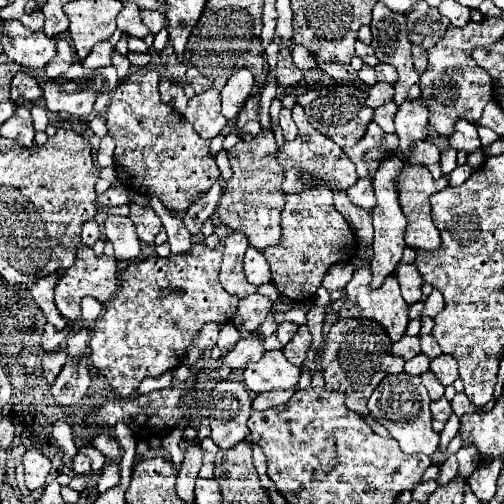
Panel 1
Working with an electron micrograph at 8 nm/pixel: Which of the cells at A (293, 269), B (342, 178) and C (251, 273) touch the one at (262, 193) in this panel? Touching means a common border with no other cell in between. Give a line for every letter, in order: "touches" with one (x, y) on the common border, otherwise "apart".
A: touches (279, 225)
B: touches (281, 171)
C: touches (255, 248)

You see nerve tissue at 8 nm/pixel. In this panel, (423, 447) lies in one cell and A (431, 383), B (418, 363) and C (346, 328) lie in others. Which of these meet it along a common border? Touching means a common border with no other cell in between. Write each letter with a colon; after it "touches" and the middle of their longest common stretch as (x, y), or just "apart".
A: touches (425, 388)
B: touches (411, 373)
C: touches (377, 386)

